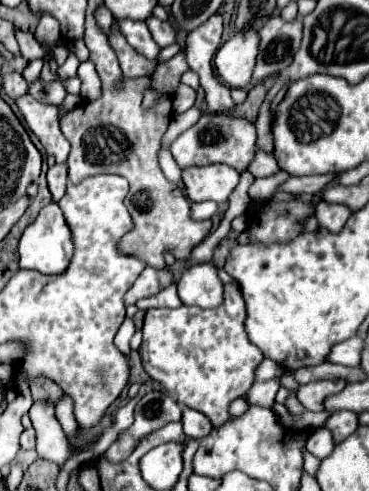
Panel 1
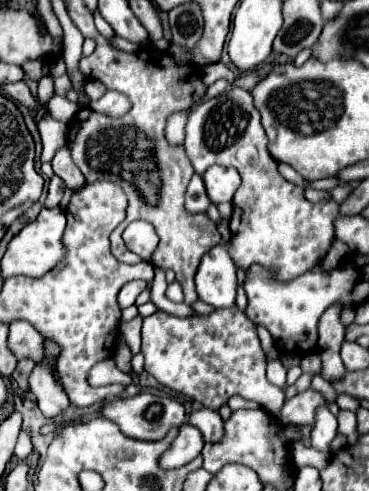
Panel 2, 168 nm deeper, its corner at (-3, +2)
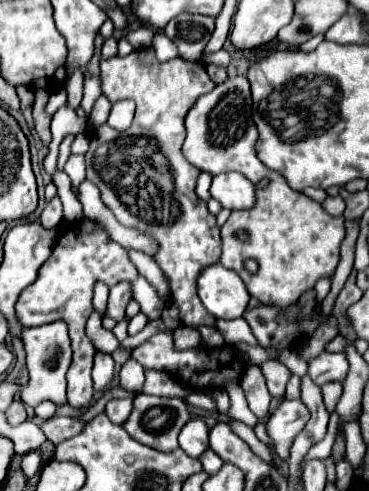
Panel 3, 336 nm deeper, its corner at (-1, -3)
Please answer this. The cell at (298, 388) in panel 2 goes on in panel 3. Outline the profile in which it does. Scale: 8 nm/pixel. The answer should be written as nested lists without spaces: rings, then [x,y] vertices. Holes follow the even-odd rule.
[[[321,352],[317,358],[309,362],[309,378],[313,382],[331,382],[331,380],[343,380],[349,372],[349,362],[345,358],[345,352]]]

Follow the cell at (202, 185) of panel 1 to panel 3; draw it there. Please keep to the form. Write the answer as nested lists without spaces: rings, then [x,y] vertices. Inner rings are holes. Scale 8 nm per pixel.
[[[239,172],[217,174],[213,176],[211,196],[229,210],[251,208],[255,202],[255,186]]]

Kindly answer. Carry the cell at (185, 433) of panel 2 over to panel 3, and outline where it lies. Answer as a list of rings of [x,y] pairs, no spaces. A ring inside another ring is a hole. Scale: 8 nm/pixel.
[[[191,418],[179,434],[179,446],[191,458],[199,458],[203,454],[203,450],[209,448],[207,432],[209,432],[209,428],[201,418]]]

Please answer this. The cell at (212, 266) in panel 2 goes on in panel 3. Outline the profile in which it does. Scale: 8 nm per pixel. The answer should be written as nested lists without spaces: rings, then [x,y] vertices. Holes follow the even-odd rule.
[[[219,262],[207,266],[199,274],[197,288],[203,306],[215,318],[239,318],[249,304],[249,292],[243,280],[233,270],[225,270]]]

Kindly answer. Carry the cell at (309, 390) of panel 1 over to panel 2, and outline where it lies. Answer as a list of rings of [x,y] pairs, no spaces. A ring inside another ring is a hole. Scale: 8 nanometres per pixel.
[[[313,389],[303,391],[285,401],[281,411],[277,413],[277,419],[281,425],[295,425],[295,427],[311,425],[311,421],[315,419],[313,413],[321,403],[323,403],[321,393],[317,393]]]

